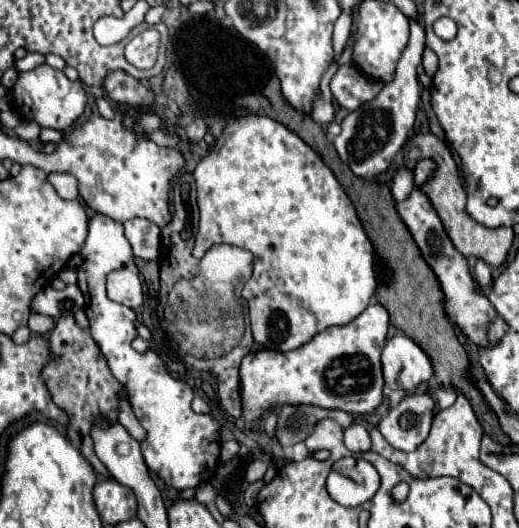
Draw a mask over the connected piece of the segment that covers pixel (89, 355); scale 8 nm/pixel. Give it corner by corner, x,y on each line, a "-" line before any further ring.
83,311
59,317
55,329
49,335
51,351
55,359
43,369
43,379
53,395
53,401
67,411
71,417
71,429
87,435
91,429
91,419
95,415
105,415
109,419
117,417
117,395
123,391
121,385
111,375
97,343
91,339
89,323

